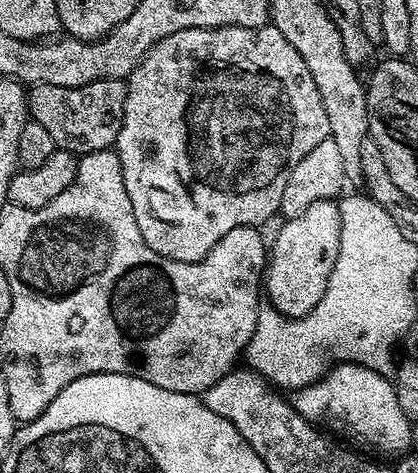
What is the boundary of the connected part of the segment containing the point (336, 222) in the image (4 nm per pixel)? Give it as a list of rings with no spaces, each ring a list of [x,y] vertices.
[[[335,200],[310,203],[302,215],[287,218],[284,226],[270,241],[270,256],[266,261],[266,272],[262,278],[266,297],[271,308],[283,317],[306,317],[316,309],[316,304],[326,295],[334,263],[338,259],[342,239],[342,209]]]

